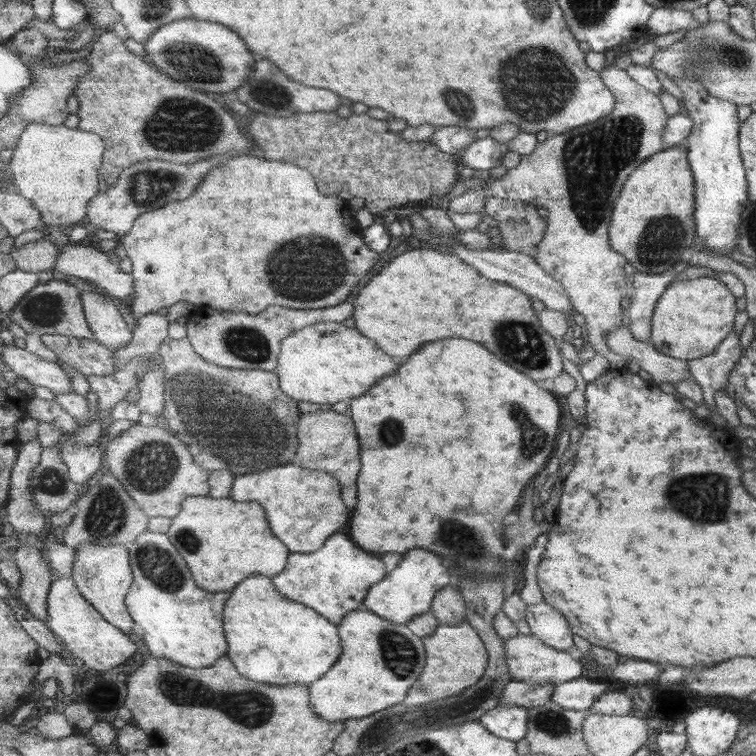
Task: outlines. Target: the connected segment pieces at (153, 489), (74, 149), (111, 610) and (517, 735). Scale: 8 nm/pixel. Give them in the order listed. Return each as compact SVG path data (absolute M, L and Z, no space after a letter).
M163 422L156 426L133 424L125 432L105 443L105 471L115 475L138 505L151 517L165 516L175 518L182 512L182 504L189 496L207 496L210 494L210 470L195 462L194 454L182 439L170 431Z
M31 124L12 152L8 186L33 202L48 230L52 226L82 224L87 222L90 202L104 188L101 170L105 150L101 136L79 127Z
M84 544L78 550L72 579L87 601L111 624L127 634L143 634L141 626L134 622L126 606L126 598L134 584L134 571L130 563L130 552L125 545Z
M500 704L497 708L487 711L480 722L495 736L512 742L519 742L530 732L529 710L523 706Z

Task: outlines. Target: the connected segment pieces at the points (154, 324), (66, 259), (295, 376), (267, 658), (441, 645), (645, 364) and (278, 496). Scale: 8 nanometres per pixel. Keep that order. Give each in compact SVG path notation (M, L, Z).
M151 313L140 318L129 346L114 351L117 372L123 370L138 354L159 352L164 340L170 336L169 320L165 315Z
M66 245L57 257L55 269L76 277L80 286L91 282L102 288L115 301L130 302L134 298L135 277L113 264L110 254L91 246Z
M320 322L297 330L283 340L276 373L291 398L329 407L367 394L381 378L395 374L397 368L399 364L371 338L363 336L356 326L349 328L342 322Z
M257 574L251 575L245 581L239 583L229 597L227 604L227 614L225 614L223 628L226 638L231 642L229 656L231 660L239 666L239 672L245 678L251 678L255 682L265 682L265 684L313 684L321 676L325 676L329 670L338 662L343 654L341 638L339 638L339 628L331 624L318 611L309 606L295 602L287 595L284 595L273 582L272 577Z
M464 621L455 626L440 624L433 635L423 639L423 643L427 655L425 670L415 682L411 694L407 696L407 702L403 702L406 705L418 707L457 696L466 688L477 684L485 675L489 663L488 650L469 622Z
M627 322L608 332L606 345L617 356L634 361L641 370L650 374L654 384L675 383L684 378L692 378L686 361L676 359L653 348L649 342L637 341L632 337Z
M299 463L271 467L271 470L249 472L236 477L231 498L237 502L259 502L266 510L273 532L291 553L317 552L327 539L349 520L349 508L341 498L341 482L323 470L306 470Z

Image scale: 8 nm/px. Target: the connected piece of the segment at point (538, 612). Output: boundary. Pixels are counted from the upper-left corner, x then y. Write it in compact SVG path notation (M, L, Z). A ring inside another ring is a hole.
M541 602L527 608L526 620L532 635L557 650L574 651L571 626L557 608Z

